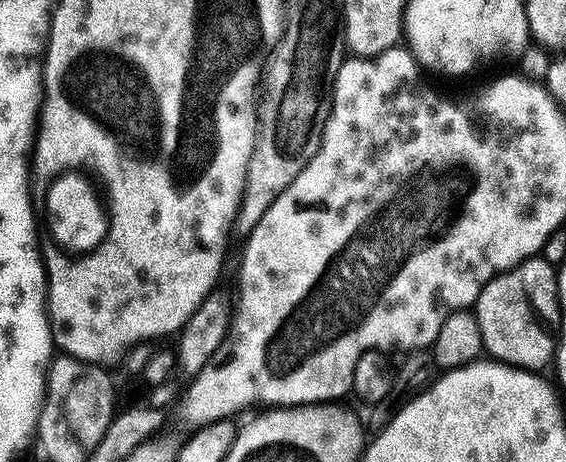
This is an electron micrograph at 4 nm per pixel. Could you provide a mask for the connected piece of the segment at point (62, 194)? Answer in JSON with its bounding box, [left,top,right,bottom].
[46,171,110,255]

